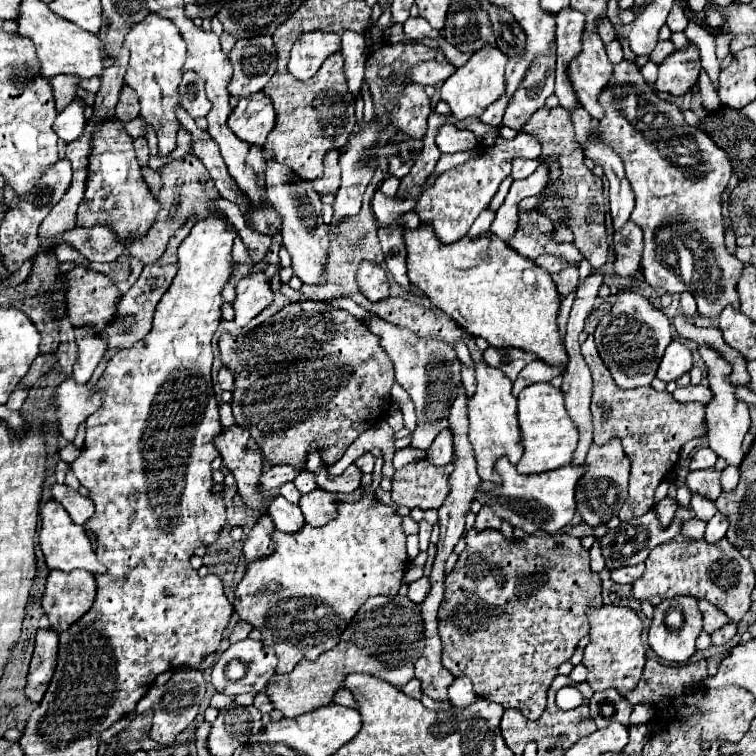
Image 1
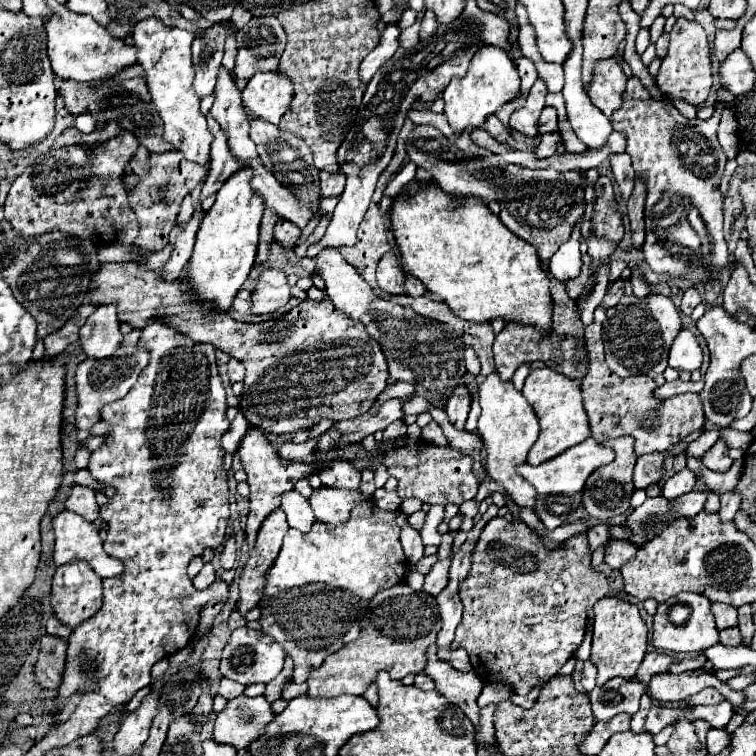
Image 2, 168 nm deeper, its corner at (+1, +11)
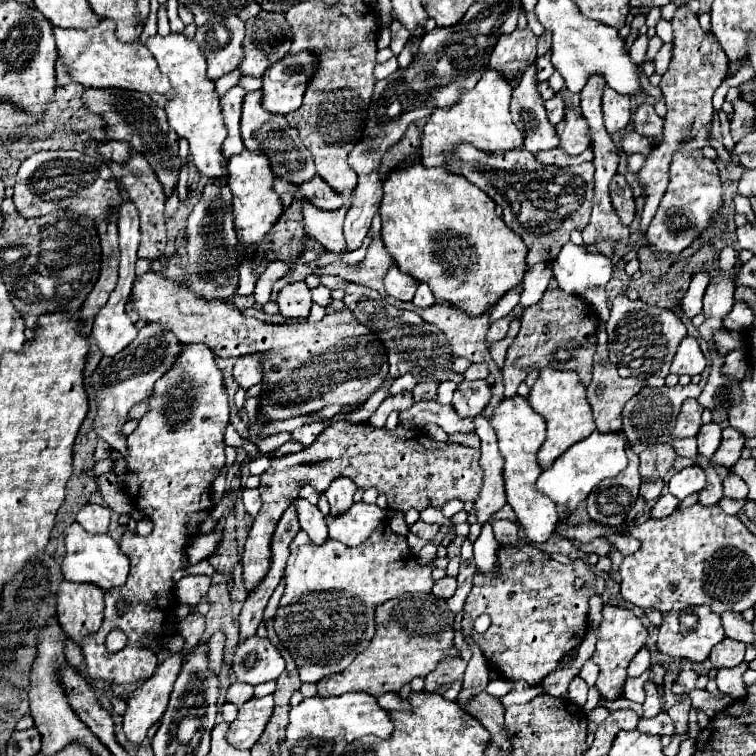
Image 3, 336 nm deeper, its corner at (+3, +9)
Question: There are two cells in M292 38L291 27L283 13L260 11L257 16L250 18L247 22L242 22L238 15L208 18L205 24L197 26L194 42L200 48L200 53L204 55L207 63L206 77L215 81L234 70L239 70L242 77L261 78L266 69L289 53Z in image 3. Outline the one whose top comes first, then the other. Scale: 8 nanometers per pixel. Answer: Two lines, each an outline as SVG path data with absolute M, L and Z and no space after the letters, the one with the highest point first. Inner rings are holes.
M260 11L257 16L245 22L243 58L237 70L242 73L242 77L261 78L266 69L289 53L292 38L291 27L283 13Z
M238 15L208 18L194 36L207 63L206 77L213 81L237 70L243 58L245 22Z

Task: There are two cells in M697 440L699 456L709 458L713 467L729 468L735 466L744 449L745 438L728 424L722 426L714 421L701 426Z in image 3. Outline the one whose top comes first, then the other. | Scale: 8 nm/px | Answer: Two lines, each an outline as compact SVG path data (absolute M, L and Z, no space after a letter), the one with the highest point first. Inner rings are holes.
M714 421L700 427L698 435L695 436L699 456L712 458L718 446L720 446L722 429L723 426Z
M728 424L723 426L720 446L714 452L712 458L709 458L713 467L722 466L729 468L735 466L741 457L741 451L744 449L745 438L737 430L732 429Z

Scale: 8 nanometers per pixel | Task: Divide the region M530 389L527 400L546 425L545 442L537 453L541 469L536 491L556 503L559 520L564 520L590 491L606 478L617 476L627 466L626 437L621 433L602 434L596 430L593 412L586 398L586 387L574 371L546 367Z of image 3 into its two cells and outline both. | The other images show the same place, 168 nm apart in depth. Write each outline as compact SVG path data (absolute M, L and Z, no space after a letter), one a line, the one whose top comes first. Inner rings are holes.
M549 367L539 371L540 376L530 389L527 400L546 425L545 442L537 453L539 466L546 469L570 446L591 436L596 431L596 425L590 403L586 398L586 387L581 384L574 371L561 371Z
M596 430L591 436L573 444L561 456L556 457L549 468L543 469L535 483L536 491L556 503L559 520L564 520L581 502L586 501L590 491L601 480L613 478L624 470L628 462L625 447L626 437L621 433L602 434Z

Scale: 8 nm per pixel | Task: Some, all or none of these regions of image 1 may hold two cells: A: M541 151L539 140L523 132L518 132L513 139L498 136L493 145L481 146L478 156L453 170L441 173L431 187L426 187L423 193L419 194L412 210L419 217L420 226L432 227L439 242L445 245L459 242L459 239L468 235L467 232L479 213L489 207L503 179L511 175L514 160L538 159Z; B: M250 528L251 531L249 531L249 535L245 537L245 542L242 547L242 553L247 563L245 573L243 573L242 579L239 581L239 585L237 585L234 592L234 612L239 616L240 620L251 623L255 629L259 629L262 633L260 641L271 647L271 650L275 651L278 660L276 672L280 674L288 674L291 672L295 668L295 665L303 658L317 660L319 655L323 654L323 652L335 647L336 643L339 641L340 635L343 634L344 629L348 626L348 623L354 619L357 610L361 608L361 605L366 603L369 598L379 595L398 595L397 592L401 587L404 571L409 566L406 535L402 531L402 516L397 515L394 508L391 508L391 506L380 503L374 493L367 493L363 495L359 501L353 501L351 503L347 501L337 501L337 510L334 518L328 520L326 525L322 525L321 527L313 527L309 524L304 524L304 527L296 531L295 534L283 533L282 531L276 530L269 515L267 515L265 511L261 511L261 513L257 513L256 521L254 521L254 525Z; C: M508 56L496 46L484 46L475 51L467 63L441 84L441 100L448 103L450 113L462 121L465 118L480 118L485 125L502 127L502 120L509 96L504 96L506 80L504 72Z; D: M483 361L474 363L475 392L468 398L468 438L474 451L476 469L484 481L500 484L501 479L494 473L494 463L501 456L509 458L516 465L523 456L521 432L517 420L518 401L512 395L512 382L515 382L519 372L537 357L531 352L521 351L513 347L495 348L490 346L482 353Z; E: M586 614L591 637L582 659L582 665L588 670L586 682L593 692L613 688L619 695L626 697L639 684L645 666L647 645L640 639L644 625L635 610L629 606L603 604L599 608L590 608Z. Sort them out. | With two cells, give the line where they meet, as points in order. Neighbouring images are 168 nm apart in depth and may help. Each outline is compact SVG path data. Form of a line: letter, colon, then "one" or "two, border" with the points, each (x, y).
A: one
B: two, border (276, 530), (270, 536), (273, 546), (271, 552), (247, 562)
C: two, border (503, 96), (500, 96), (491, 103), (480, 117)
D: two, border (484, 361), (498, 368), (511, 382)
E: one

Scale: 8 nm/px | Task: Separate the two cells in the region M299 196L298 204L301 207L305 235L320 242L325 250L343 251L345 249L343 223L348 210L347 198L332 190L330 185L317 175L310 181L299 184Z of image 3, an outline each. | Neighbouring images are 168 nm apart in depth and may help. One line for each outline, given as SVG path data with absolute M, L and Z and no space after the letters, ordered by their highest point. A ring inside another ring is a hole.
M314 175L308 182L299 184L299 196L312 201L312 204L324 210L338 210L347 204L347 198L332 190L320 176Z
M302 196L298 198L298 204L301 207L305 235L320 242L325 250L343 251L343 223L348 204L338 210L324 210Z

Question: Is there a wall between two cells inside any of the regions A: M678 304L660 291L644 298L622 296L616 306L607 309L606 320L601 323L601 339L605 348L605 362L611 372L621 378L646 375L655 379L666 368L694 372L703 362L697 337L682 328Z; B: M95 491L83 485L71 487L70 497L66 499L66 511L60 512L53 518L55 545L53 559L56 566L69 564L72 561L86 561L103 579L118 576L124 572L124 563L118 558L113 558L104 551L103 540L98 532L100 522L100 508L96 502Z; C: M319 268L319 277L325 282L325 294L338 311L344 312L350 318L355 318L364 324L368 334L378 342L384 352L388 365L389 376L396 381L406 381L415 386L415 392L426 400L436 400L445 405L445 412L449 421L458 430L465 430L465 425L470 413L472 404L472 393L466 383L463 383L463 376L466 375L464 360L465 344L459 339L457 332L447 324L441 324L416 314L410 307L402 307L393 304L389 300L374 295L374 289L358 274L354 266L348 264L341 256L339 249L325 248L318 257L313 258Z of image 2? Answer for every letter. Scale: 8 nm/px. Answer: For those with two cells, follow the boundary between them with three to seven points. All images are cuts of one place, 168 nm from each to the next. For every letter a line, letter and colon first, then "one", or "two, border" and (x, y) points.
A: two, border (683, 329), (674, 338), (669, 347), (667, 359), (669, 367)
B: two, border (67, 509), (88, 521), (97, 522)
C: two, border (461, 379), (453, 388), (445, 401), (445, 405)

